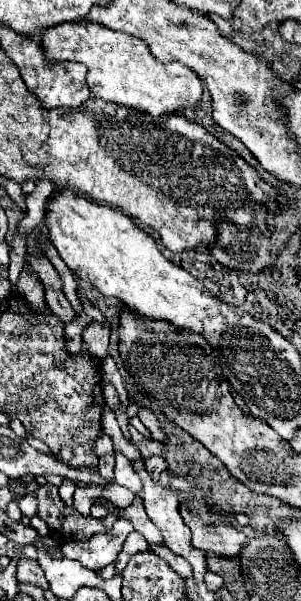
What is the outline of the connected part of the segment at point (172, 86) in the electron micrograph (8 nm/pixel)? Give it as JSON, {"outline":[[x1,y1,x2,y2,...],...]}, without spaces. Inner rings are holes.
{"outline":[[77,21,45,29,41,35,41,47,45,49,47,59,79,61,87,65,87,85,93,95,151,117,163,117,187,107,197,107,203,97,203,83,189,67,183,63,161,63,149,53,145,41,99,23]]}

